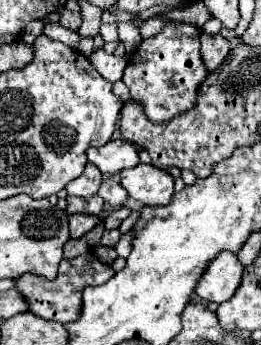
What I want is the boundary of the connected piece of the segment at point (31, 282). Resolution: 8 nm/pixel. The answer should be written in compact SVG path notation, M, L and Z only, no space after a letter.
M86 253L86 255L80 255L76 259L62 259L58 277L54 281L48 281L48 279L40 277L40 275L28 273L28 275L18 277L16 289L26 297L28 307L30 307L30 311L34 315L38 315L42 319L48 319L48 321L70 323L70 321L76 321L80 311L82 311L82 291L84 291L84 287L88 287L88 285L102 285L114 273L116 271L110 265L102 263L94 253Z

